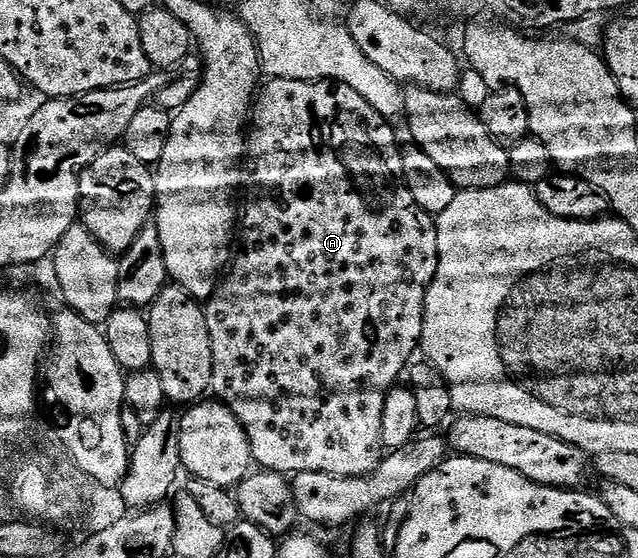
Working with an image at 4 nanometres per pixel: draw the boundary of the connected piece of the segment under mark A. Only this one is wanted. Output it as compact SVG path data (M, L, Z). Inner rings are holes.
M270 79L269 82L257 92L256 102L252 108L252 126L248 131L248 167L250 163L250 200L246 207L240 211L240 238L236 243L236 250L232 255L232 262L228 270L221 276L218 288L214 290L214 296L205 300L206 320L208 321L208 337L212 341L212 381L210 391L217 402L225 407L240 421L244 433L248 437L251 460L259 468L267 471L280 471L283 473L297 473L300 471L323 471L333 475L367 475L380 465L384 448L380 437L380 417L384 417L384 401L388 393L399 382L398 374L407 370L408 364L415 358L422 342L422 318L424 317L424 305L426 304L426 291L430 288L430 282L436 277L438 268L438 225L435 216L428 214L420 205L416 205L416 197L406 188L404 177L404 165L402 164L403 148L398 147L398 139L394 136L395 128L387 123L356 89L352 89L343 83L336 83L328 79L319 79L313 83L308 81L296 81L295 79Z

